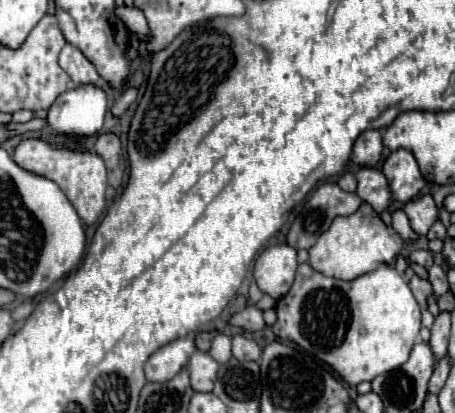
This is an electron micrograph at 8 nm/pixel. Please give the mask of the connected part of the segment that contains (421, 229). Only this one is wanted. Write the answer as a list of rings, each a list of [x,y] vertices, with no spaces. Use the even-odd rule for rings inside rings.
[[[425,194],[419,202],[407,202],[403,210],[411,220],[411,228],[423,236],[433,226],[433,222],[439,218],[439,210],[437,210],[431,194]]]

